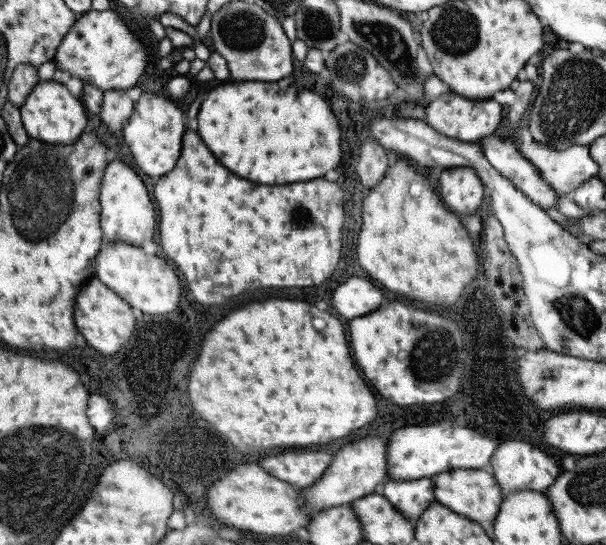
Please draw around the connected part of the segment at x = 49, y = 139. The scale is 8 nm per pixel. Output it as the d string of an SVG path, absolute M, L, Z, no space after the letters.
M37 81L19 106L22 126L29 138L50 144L76 142L86 126L84 107L79 98L70 96L64 85L57 81Z

